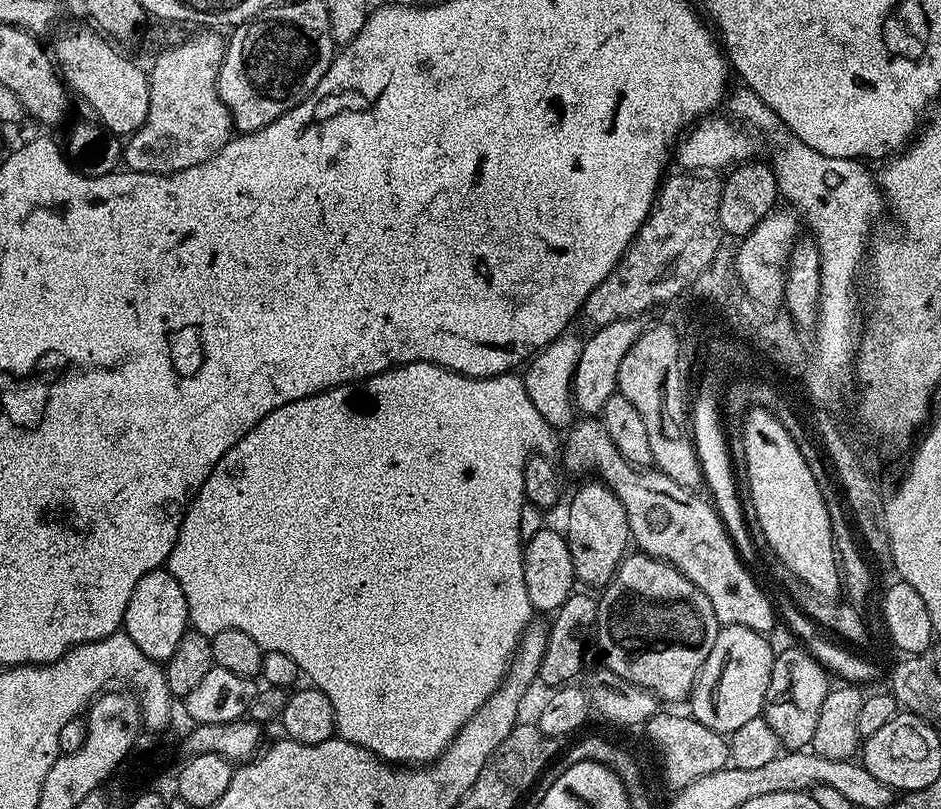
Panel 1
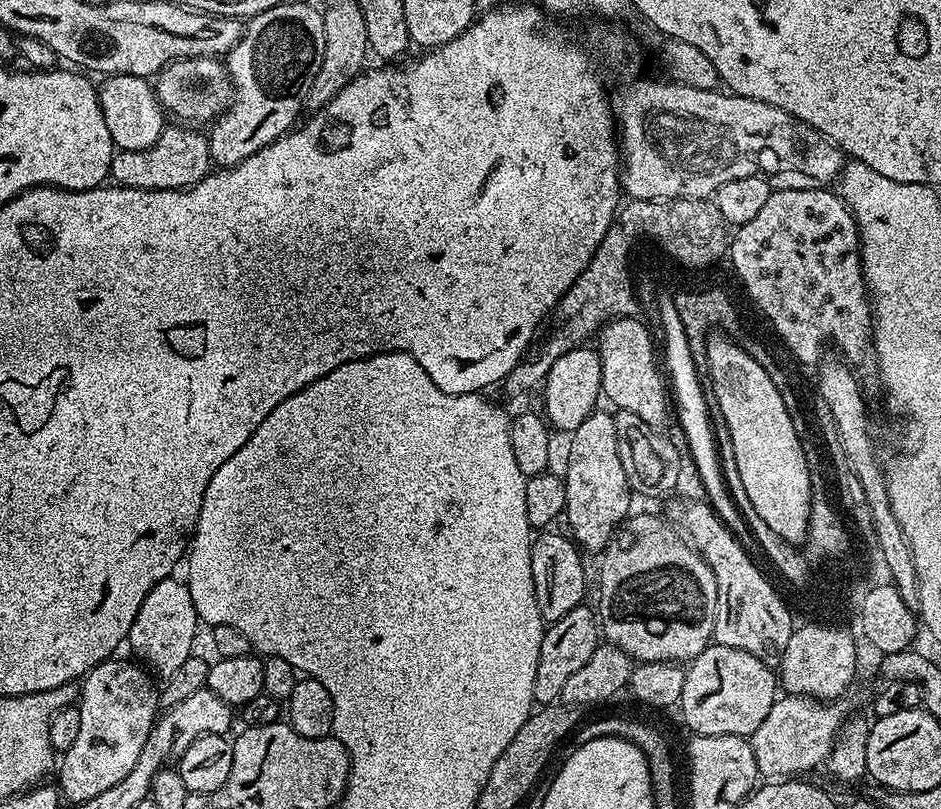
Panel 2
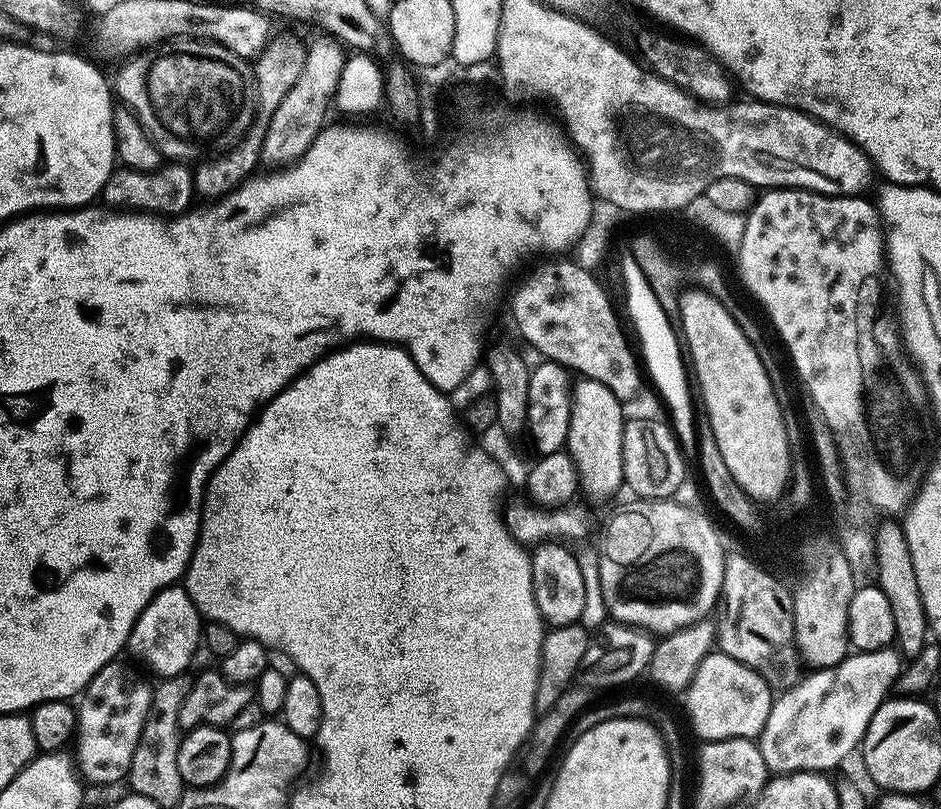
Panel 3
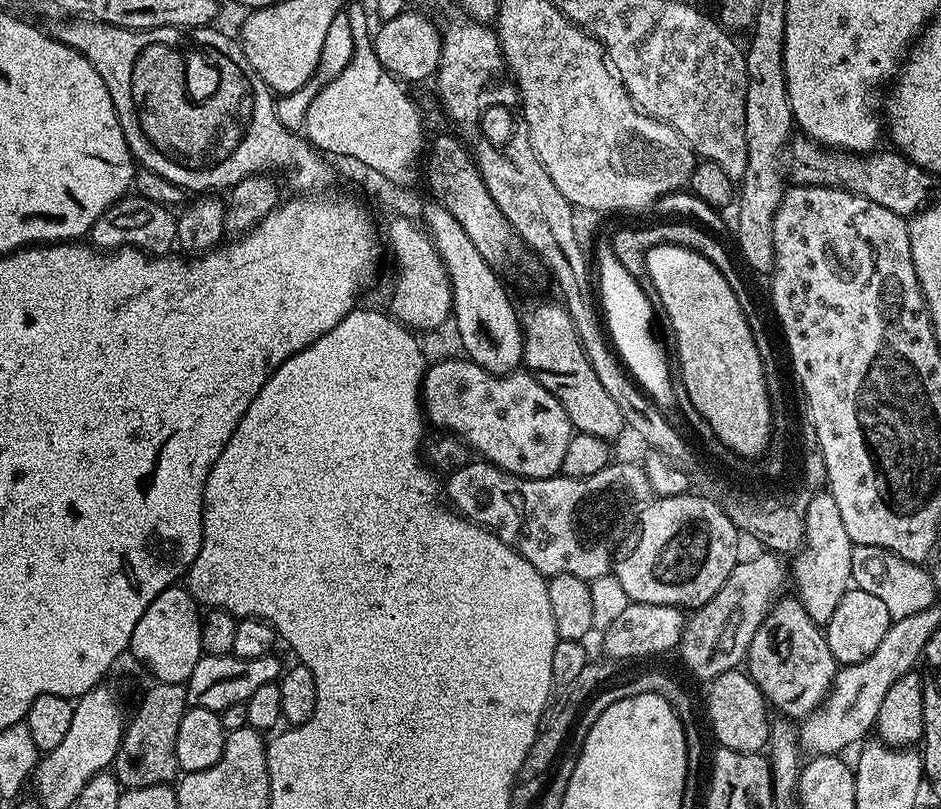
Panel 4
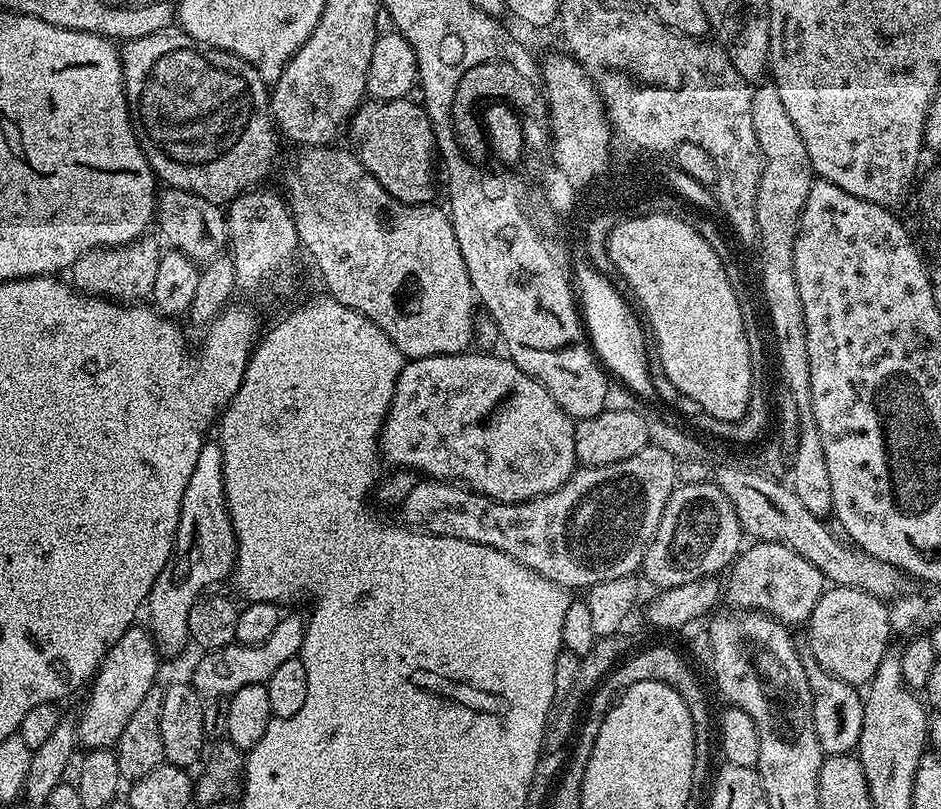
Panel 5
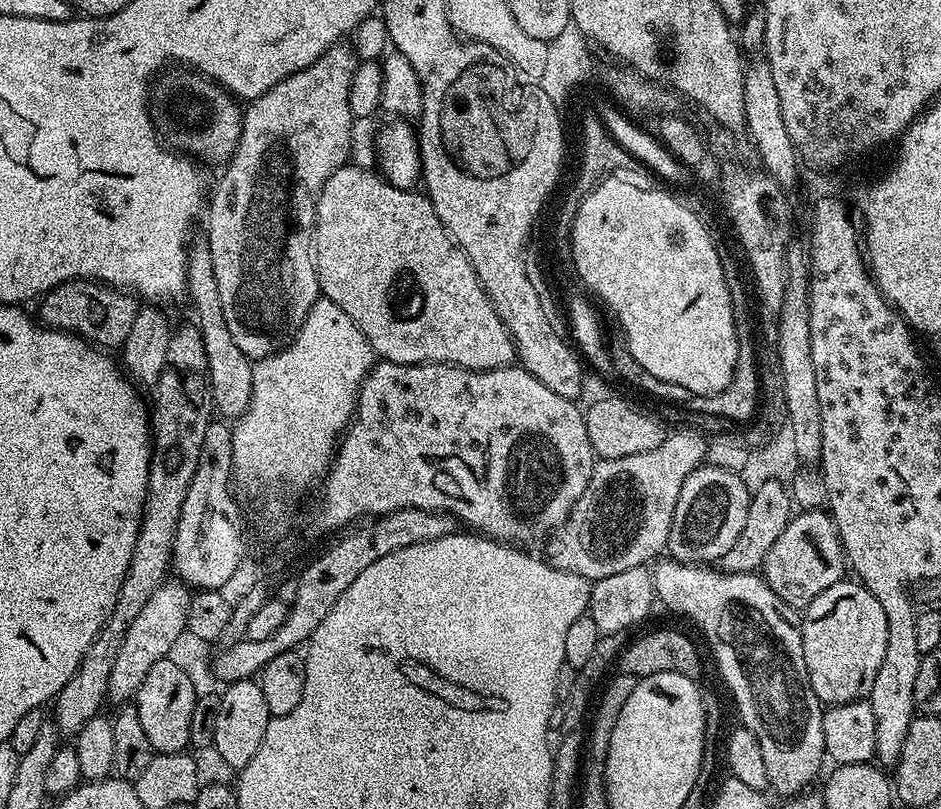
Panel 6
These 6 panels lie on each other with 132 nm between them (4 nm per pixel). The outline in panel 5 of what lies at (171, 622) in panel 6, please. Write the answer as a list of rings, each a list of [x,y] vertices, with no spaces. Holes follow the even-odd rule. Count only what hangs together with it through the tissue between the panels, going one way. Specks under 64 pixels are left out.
[[[144,626],[127,628],[100,661],[100,670],[87,689],[88,701],[76,720],[76,739],[81,749],[112,748],[115,745],[142,698],[146,698],[151,688],[157,687],[157,672],[161,665],[162,657],[156,651],[151,631]]]

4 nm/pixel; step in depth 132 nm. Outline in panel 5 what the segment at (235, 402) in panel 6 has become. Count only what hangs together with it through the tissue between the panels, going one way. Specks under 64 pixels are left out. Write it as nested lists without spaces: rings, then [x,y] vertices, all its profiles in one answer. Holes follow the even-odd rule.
[[[161,187],[156,198],[154,224],[155,227],[160,227],[159,235],[166,244],[168,239],[169,249],[186,254],[195,264],[205,266],[225,255],[228,246],[228,221],[225,209],[214,202],[206,202],[206,198],[190,190]]]

